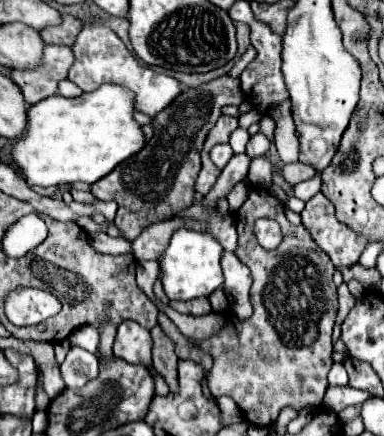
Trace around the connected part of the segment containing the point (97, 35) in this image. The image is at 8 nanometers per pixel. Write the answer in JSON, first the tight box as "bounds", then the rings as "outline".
{"bounds":[69,23,181,117],"outline":[[[95,23],[85,25],[81,29],[81,33],[77,35],[77,41],[73,45],[73,53],[75,53],[75,63],[69,71],[69,81],[79,85],[83,91],[93,91],[103,83],[123,85],[137,95],[135,109],[143,111],[151,117],[161,113],[169,101],[173,101],[173,99],[177,99],[177,95],[181,95],[181,83],[175,77],[165,75],[165,73],[157,73],[151,67],[143,65],[139,59],[135,59],[127,51],[123,41],[107,27],[101,27]]]}

